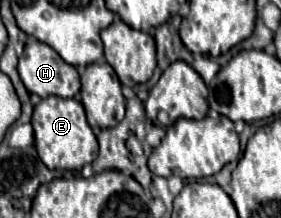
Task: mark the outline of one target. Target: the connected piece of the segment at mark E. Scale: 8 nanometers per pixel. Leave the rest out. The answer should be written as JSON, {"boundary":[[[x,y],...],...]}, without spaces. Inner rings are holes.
{"boundary":[[[60,96],[44,98],[34,108],[32,126],[38,156],[50,170],[82,170],[82,166],[92,162],[98,154],[96,136],[86,122],[82,104],[74,98],[60,98]]]}

